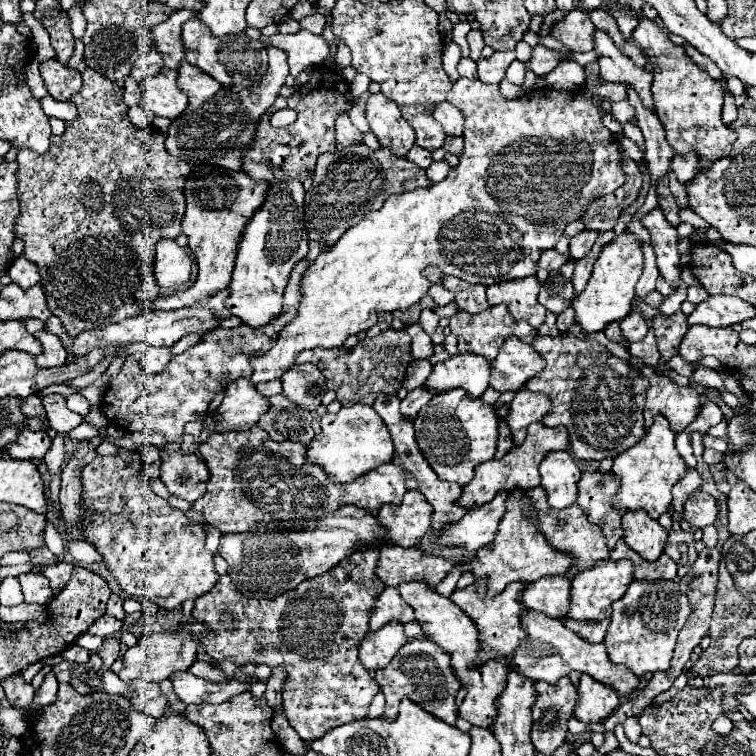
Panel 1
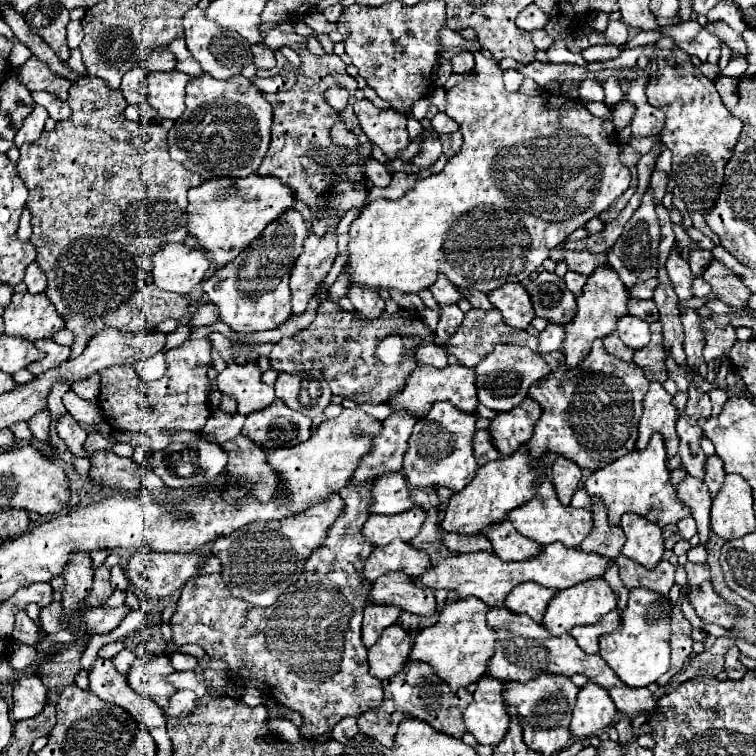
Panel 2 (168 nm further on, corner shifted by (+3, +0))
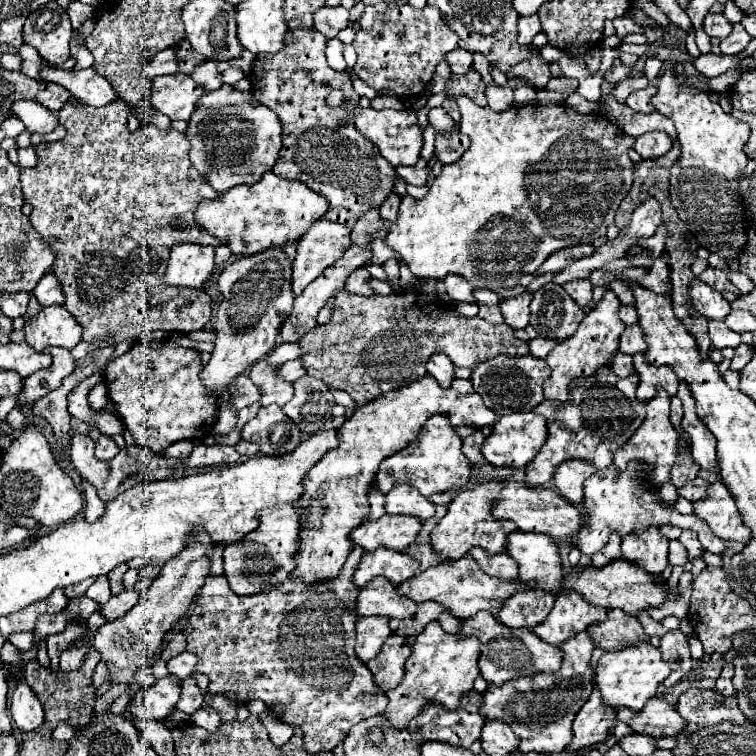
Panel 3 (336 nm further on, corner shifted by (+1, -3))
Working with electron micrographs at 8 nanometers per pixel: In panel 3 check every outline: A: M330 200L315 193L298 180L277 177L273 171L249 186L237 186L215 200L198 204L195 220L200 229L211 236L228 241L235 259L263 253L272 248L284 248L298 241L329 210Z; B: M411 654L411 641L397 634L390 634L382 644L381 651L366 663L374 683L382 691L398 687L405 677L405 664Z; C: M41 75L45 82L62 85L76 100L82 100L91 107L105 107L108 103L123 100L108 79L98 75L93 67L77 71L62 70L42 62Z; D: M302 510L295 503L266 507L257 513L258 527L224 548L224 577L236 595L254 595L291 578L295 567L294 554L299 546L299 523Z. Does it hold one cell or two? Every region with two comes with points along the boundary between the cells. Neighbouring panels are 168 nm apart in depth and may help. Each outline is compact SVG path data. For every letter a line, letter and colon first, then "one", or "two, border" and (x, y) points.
A: one
B: one
C: one
D: one

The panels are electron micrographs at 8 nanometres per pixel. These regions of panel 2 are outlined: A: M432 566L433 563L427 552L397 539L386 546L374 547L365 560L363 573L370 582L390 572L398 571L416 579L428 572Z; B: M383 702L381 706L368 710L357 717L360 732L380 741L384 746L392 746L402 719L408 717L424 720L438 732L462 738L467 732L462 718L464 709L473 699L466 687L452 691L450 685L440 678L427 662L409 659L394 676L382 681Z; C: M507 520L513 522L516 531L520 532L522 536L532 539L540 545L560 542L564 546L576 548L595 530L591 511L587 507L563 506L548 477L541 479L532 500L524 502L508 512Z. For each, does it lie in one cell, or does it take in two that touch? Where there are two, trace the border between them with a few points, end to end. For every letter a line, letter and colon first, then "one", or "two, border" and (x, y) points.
A: one
B: one
C: one

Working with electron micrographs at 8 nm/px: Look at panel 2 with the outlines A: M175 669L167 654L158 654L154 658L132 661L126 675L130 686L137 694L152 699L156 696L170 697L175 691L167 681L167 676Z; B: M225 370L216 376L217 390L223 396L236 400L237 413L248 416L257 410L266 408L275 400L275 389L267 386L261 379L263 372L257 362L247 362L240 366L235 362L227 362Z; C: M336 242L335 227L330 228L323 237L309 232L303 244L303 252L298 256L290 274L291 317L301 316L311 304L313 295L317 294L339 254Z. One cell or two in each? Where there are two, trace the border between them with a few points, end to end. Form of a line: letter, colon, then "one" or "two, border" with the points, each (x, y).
A: one
B: one
C: one

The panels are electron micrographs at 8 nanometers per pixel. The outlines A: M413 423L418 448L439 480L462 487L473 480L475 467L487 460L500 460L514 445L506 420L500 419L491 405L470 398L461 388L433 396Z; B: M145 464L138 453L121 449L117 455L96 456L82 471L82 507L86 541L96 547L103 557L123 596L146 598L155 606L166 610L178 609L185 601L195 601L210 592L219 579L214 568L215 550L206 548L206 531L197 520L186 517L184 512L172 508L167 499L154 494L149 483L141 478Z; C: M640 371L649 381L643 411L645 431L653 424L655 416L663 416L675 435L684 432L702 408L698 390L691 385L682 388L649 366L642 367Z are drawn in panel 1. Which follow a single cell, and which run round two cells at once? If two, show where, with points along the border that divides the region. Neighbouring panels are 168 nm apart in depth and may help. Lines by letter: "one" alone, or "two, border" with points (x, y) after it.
A: two, border (499, 418), (497, 421), (494, 458)
B: one
C: one

